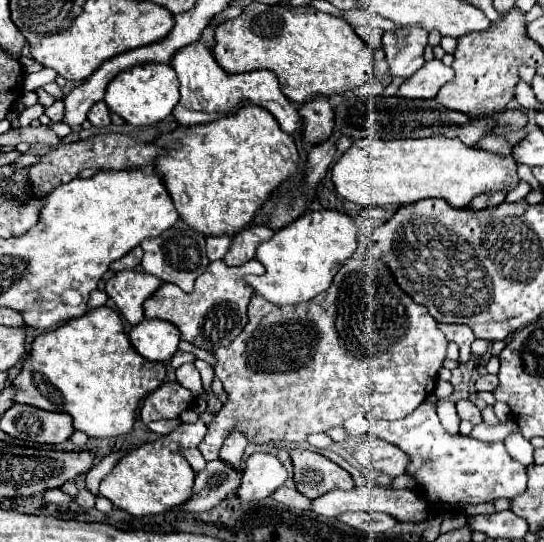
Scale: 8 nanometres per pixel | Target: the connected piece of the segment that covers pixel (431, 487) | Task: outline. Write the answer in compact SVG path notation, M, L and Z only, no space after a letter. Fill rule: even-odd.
M422 404L402 420L380 420L372 426L378 438L396 444L410 456L406 472L418 480L418 494L428 500L430 510L454 512L458 504L514 498L526 490L526 468L506 452L504 442L482 442L460 434L450 436L436 420L436 404Z

